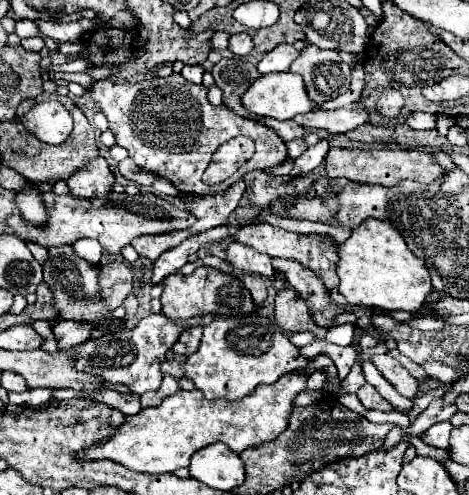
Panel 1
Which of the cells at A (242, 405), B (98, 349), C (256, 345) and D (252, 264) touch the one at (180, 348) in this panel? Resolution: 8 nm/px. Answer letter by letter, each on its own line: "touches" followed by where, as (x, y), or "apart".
A: apart
B: touches (177, 338)
C: touches (198, 345)
D: apart

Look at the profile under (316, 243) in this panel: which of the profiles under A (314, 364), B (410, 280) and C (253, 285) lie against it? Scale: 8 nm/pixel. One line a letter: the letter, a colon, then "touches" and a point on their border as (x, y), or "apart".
A: apart
B: touches (337, 267)
C: apart

